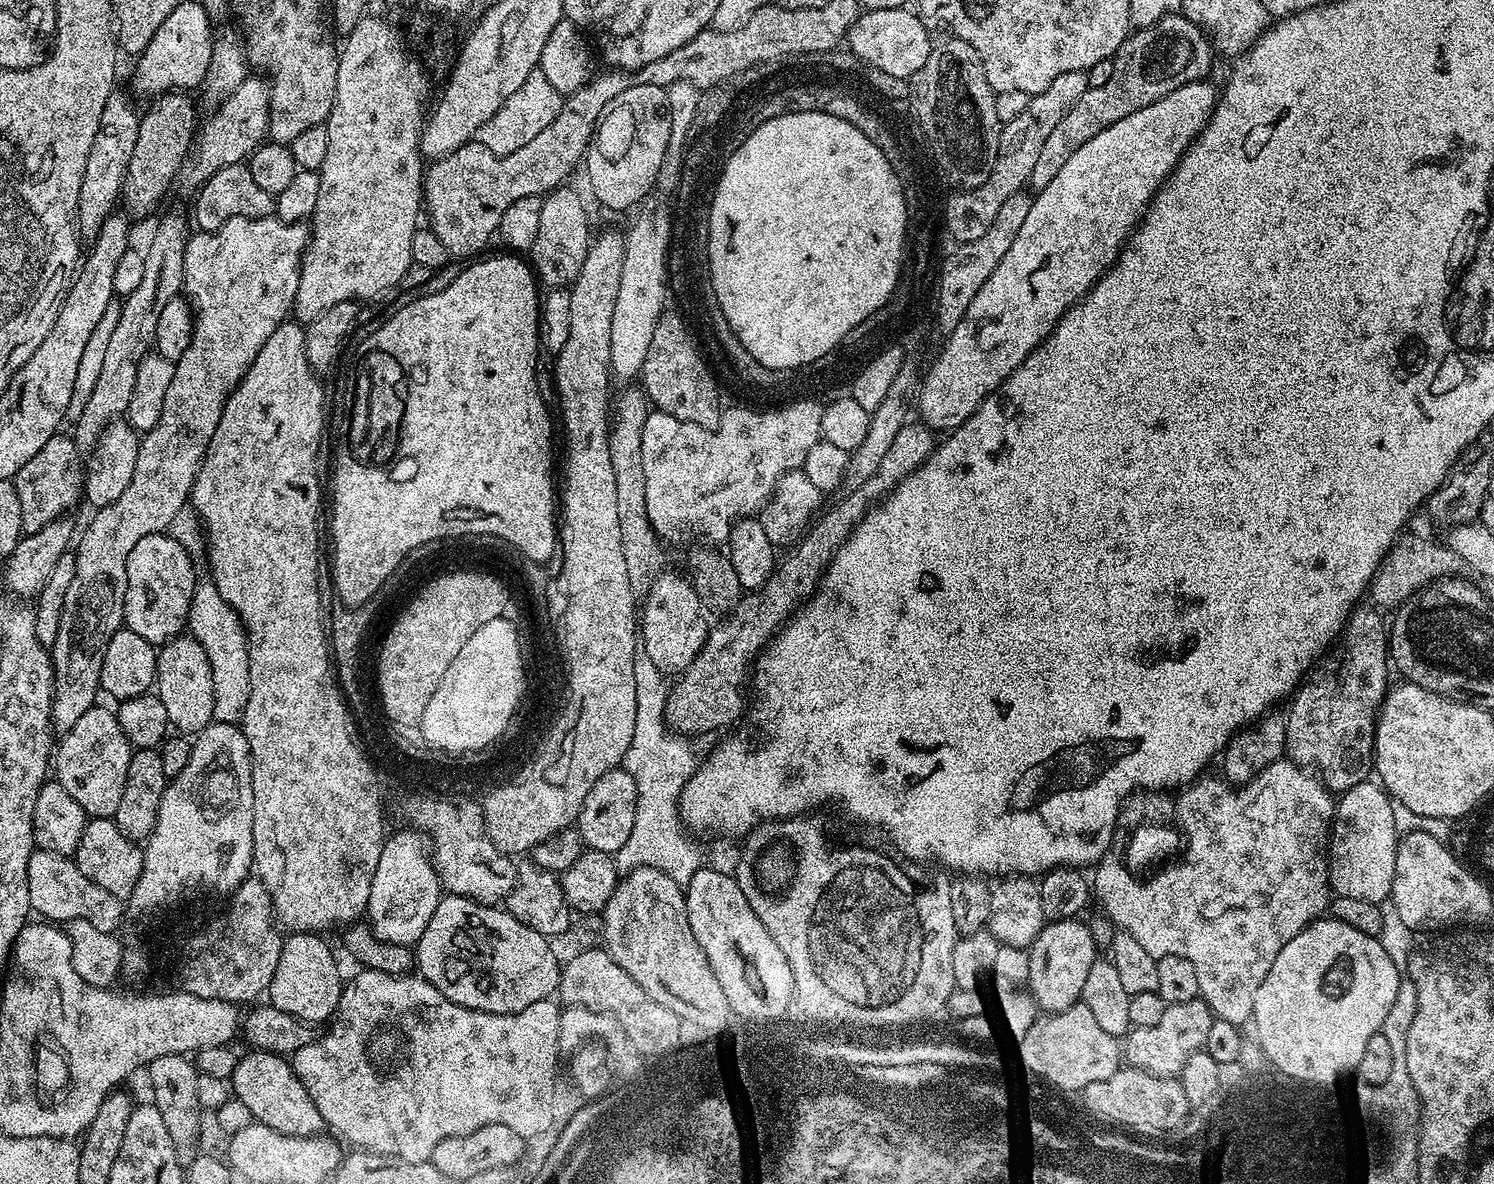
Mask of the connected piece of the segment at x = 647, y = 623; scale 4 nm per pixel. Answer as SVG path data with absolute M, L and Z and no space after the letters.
M664 572L649 584L638 616L638 636L642 641L642 651L650 654L650 662L654 662L660 672L679 674L686 671L702 650L709 627L709 617L692 589L691 579L684 577L683 580L676 572Z

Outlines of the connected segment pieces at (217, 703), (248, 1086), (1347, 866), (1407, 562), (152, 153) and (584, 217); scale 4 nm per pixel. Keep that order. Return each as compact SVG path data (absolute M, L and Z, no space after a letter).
M200 582L196 586L192 608L188 611L186 628L202 646L202 650L206 650L206 658L210 658L210 670L214 674L213 721L221 724L236 724L243 721L250 694L250 658L244 621L224 601L222 594L218 594L215 584Z
M248 1050L245 1053L237 1059L232 1071L230 1092L242 1102L242 1106L249 1108L253 1121L287 1136L317 1135L325 1127L324 1119L291 1063L274 1052Z
M1367 780L1351 787L1337 801L1329 839L1329 887L1336 896L1365 899L1380 904L1389 899L1393 888L1394 866L1400 833L1395 826L1391 797L1375 781Z
M1401 533L1394 546L1384 556L1380 568L1376 571L1376 576L1369 584L1369 597L1381 609L1389 608L1395 610L1406 601L1415 597L1416 592L1423 593L1428 585L1449 578L1459 577L1462 561L1454 549L1449 548L1447 543L1435 544L1432 540L1427 540L1424 536L1410 536L1410 533Z
M180 90L162 92L151 101L148 109L143 109L138 126L138 143L130 166L124 172L124 182L120 185L122 204L133 217L148 216L164 200L164 195L172 188L184 159L189 159L198 135L196 104L191 95Z
M569 186L553 188L543 197L544 205L538 225L538 238L530 249L531 267L541 285L567 289L578 278L590 243L588 236L588 212L580 196Z

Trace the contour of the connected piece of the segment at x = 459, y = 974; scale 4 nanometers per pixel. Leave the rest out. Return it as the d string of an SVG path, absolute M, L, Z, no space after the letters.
M445 895L422 938L414 946L414 964L419 975L428 980L450 1002L479 1012L514 1014L549 999L560 987L561 961L552 953L549 937L530 930L503 907L480 904L465 896Z

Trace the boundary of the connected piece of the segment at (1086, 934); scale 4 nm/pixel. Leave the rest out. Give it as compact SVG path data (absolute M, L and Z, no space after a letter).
M1075 918L1047 923L1028 951L1028 988L1041 1011L1048 1014L1064 1012L1083 997L1087 975L1090 974L1093 962L1098 958L1093 936L1083 921Z

